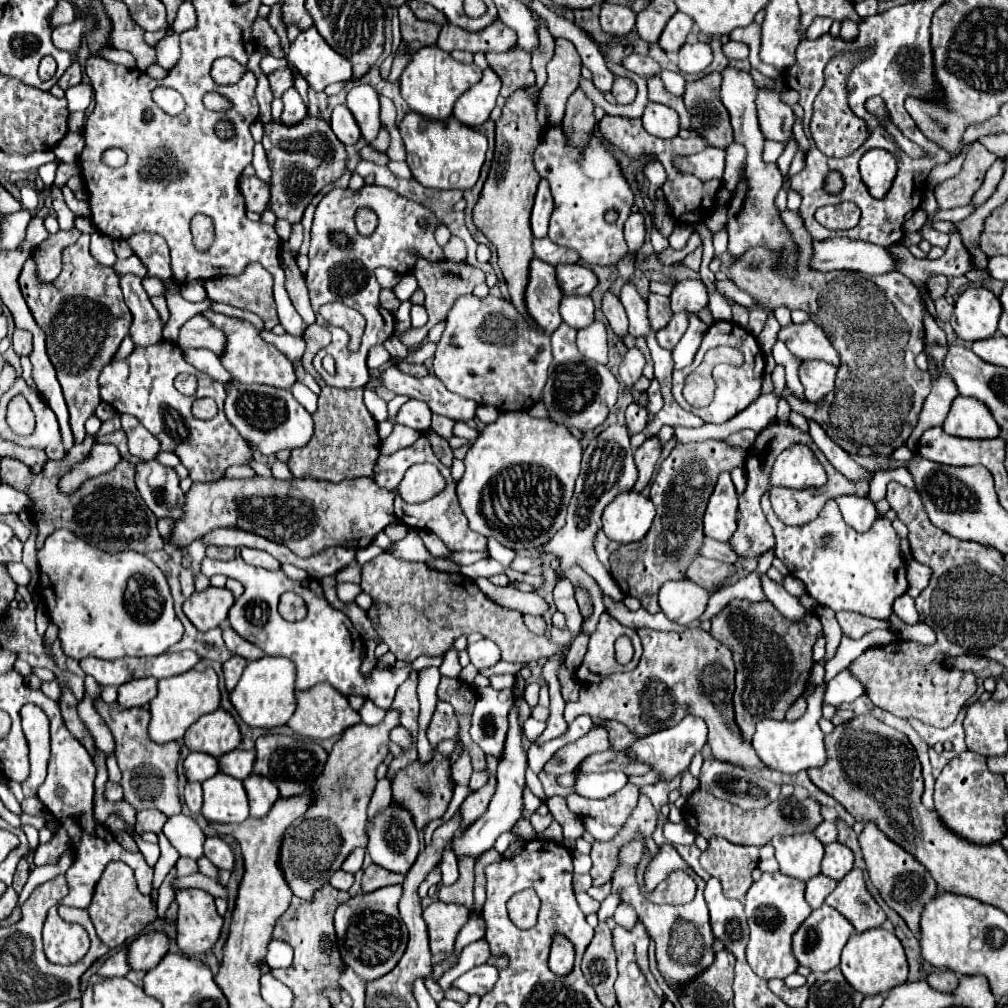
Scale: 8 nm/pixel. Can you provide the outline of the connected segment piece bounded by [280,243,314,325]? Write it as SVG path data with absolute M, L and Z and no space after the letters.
M286 243L282 245L282 267L284 267L284 273L286 273L286 289L288 289L288 295L296 307L296 311L300 313L300 317L304 319L306 325L312 325L314 323L314 311L310 307L310 301L308 301L308 291L306 291L306 283L304 283L304 275L300 273L294 257L290 255L290 251L286 249Z

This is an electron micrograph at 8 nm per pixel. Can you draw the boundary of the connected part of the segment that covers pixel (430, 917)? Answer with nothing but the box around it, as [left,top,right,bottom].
[422,901,470,983]

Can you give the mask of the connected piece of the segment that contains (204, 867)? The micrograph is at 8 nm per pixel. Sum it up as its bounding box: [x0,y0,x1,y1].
[198,857,220,881]

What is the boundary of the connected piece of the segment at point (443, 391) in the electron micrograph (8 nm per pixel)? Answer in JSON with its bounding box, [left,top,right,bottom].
[382,365,478,421]

